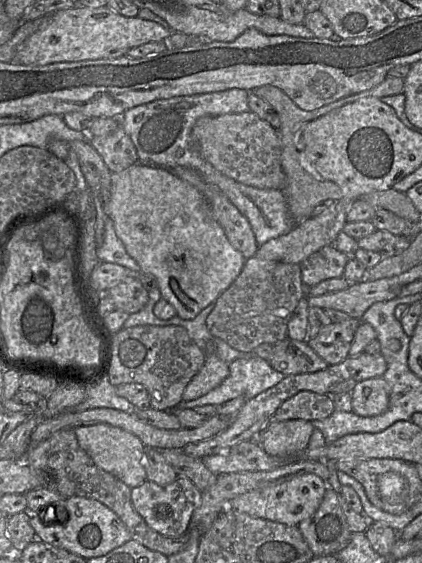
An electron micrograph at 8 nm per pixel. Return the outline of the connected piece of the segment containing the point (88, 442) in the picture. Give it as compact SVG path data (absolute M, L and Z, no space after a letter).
M106 423L78 426L74 428L79 446L104 471L123 481L131 489L143 484L146 477L144 454L146 447L134 434Z

